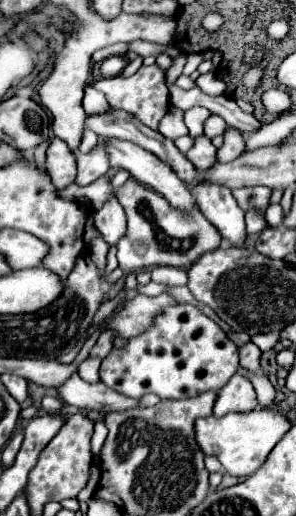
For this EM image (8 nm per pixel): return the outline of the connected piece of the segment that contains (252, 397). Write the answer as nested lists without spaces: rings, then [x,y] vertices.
[[[236,373],[220,391],[214,403],[214,415],[222,417],[226,413],[248,413],[256,409],[256,391],[248,377]]]

